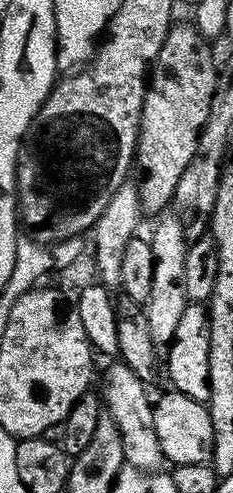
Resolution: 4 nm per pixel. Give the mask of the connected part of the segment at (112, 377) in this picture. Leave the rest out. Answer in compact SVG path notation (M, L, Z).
M115 362L106 372L106 385L100 388L100 396L104 401L105 411L110 413L120 430L120 438L124 438L126 464L142 469L145 473L153 473L163 467L161 464L164 464L164 457L153 422L152 396L150 398L146 393L146 388L147 381L139 378L128 365Z

